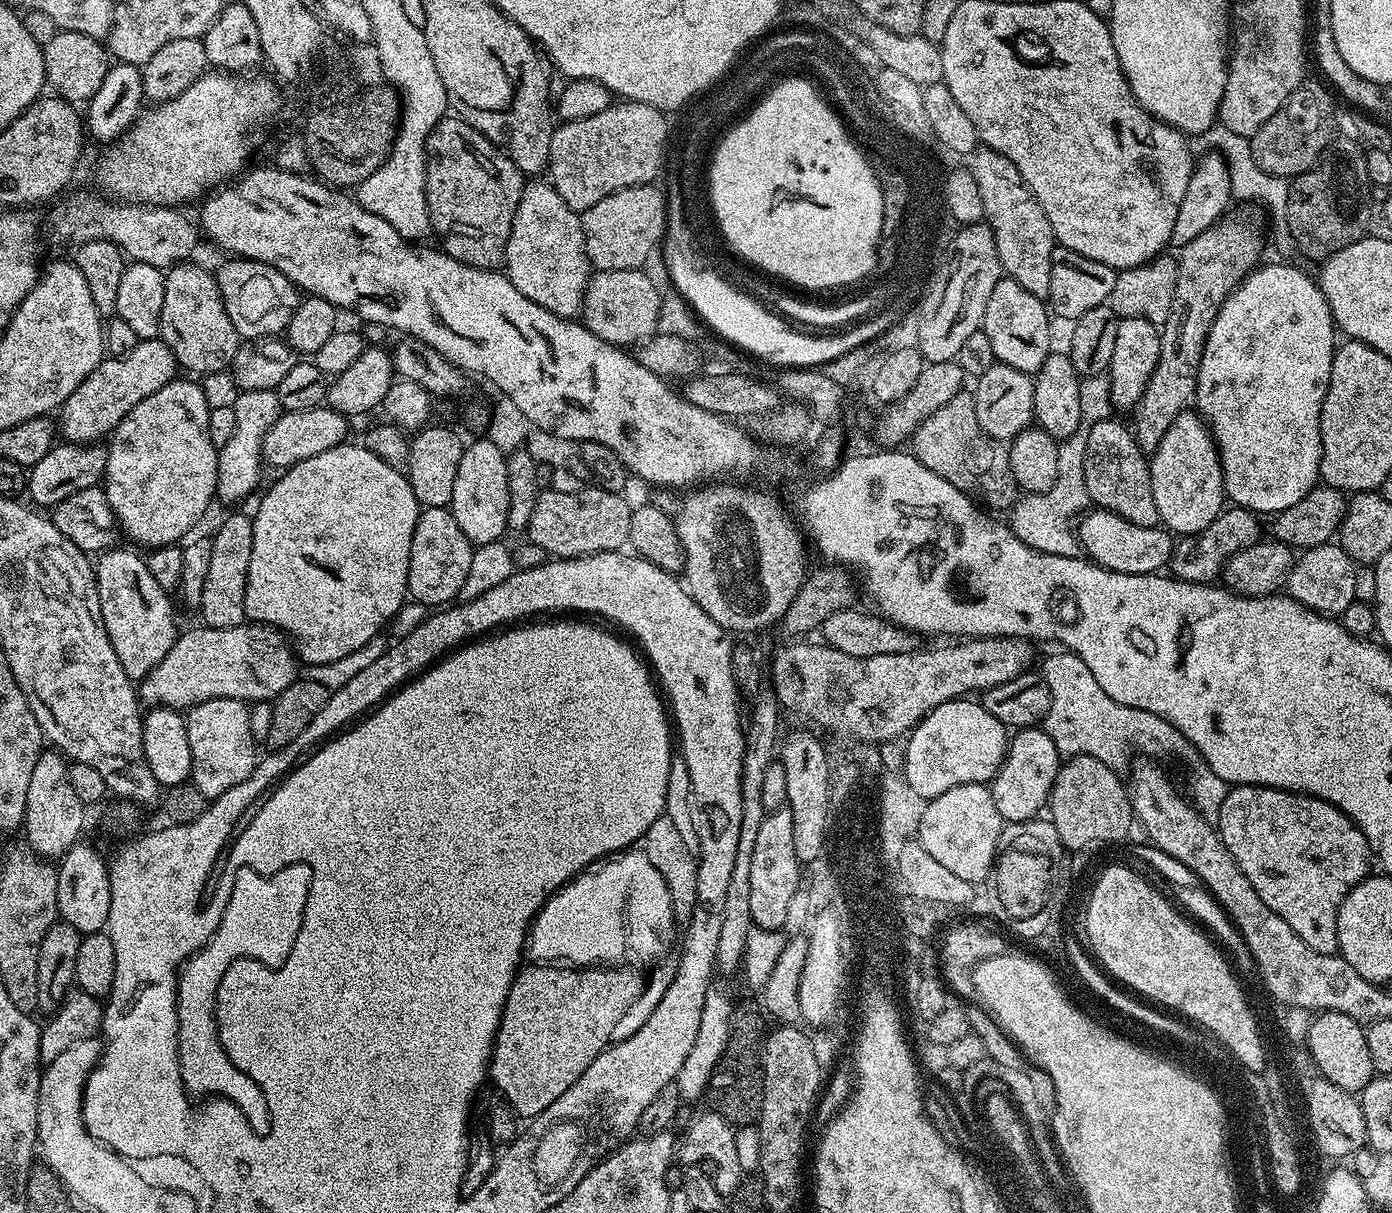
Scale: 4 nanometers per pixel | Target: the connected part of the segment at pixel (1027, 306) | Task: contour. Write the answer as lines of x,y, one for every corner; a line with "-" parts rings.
1002,278
986,301
982,329
989,338
999,363
1034,374
1054,348
1048,320
1050,321
1050,312
1041,297
1030,294
1030,290
1026,290
1026,286
1018,286
1018,282

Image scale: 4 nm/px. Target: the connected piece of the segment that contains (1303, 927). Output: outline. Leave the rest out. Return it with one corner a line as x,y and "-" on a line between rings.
1238,784
1227,789
1219,804
1220,841
1226,850
1230,850
1250,886
1254,886
1258,898
1262,898
1262,902
1266,902
1274,914
1281,916
1290,930
1294,930
1294,934
1306,942
1306,946
1318,950
1323,956
1333,955
1337,951
1338,910
1348,891
1354,885
1361,884
1370,872
1370,849
1364,833
1349,816
1342,814
1330,802
1299,792
1284,792
1280,788

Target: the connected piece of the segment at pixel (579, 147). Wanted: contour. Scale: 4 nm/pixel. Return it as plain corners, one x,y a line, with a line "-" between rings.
614,102
602,114
590,114
590,118
565,120
553,127
550,138
547,175
552,187
561,195
570,210
583,214
594,202
602,202
610,194
636,184
651,184
657,178
660,167
666,163
666,145
669,143
670,127
664,121
665,113
649,104
635,102

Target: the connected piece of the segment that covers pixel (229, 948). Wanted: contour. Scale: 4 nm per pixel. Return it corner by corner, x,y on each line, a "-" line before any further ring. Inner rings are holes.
288,864
269,872
239,868
218,930
214,930
207,944
181,967
176,982
178,1058
185,1087
193,1093
217,1094
237,1104
246,1122
261,1134
272,1127
270,1106
266,1106
266,1094
262,1094
258,1082
254,1082
250,1074
242,1074
242,1070
230,1062
230,1054
226,1054
222,1046
216,1025
216,995
222,974
226,974
232,964
255,962
265,968
278,969
290,958
294,938
298,938
302,926
311,881
308,864

